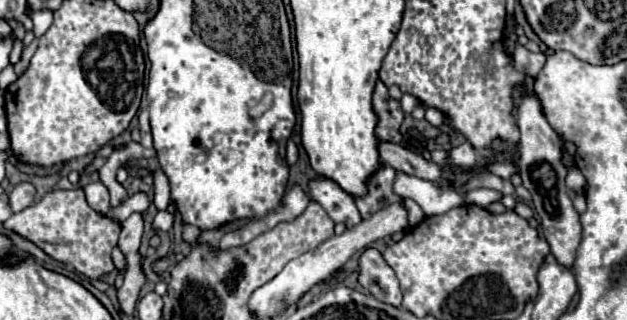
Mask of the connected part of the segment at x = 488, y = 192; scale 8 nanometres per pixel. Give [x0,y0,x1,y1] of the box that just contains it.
[464,188,503,209]

